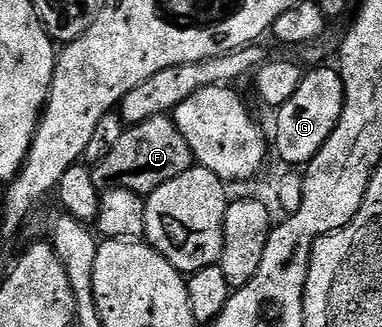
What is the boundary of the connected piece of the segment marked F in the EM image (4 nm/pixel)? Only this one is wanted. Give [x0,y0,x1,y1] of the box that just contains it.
[91,115,193,197]

